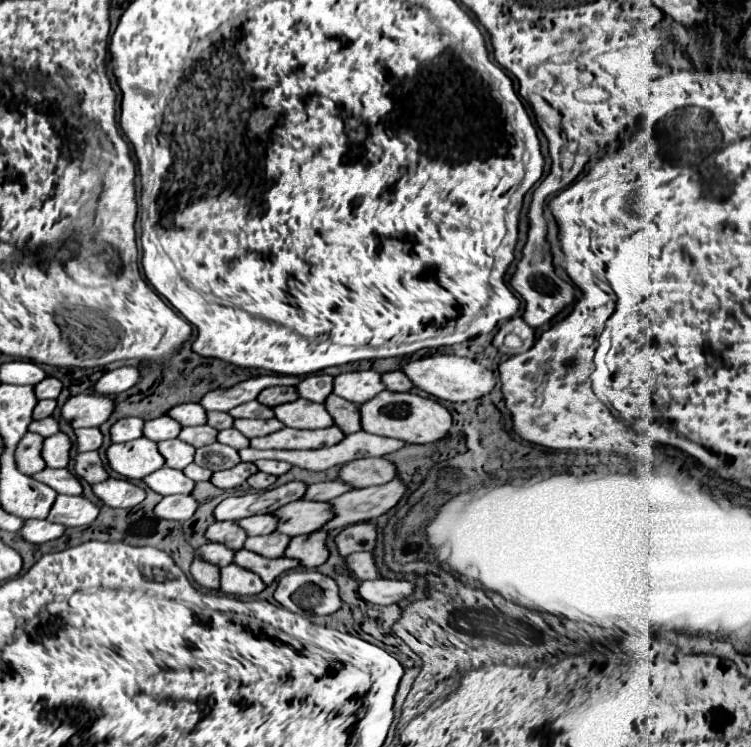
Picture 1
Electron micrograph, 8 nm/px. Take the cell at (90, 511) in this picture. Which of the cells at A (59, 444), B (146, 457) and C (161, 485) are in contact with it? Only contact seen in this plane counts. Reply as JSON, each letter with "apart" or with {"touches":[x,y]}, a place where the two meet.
{"A":"apart","B":"apart","C":"apart"}

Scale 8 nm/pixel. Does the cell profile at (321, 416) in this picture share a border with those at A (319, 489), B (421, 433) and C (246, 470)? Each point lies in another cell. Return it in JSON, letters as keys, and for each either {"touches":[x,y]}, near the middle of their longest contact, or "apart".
{"A":"apart","B":"apart","C":"apart"}

